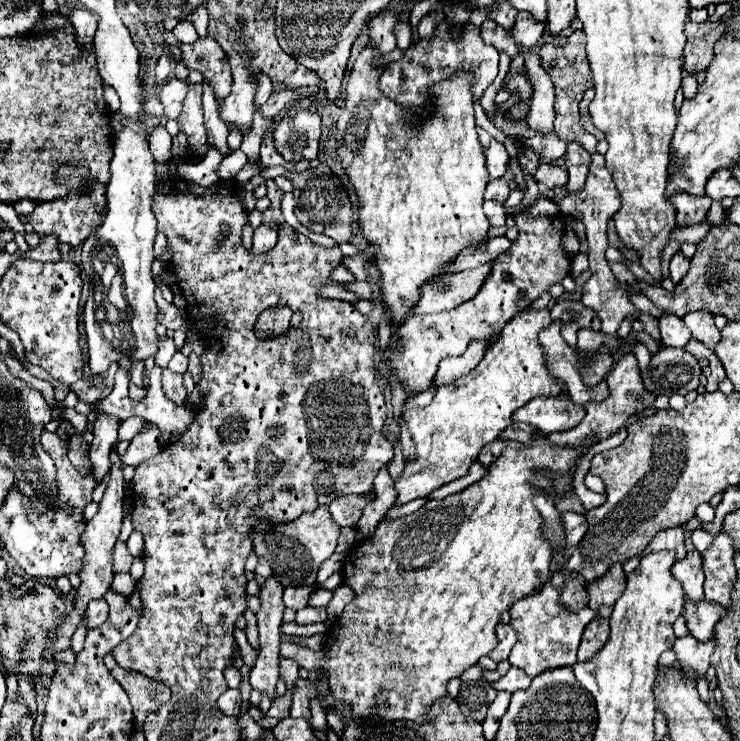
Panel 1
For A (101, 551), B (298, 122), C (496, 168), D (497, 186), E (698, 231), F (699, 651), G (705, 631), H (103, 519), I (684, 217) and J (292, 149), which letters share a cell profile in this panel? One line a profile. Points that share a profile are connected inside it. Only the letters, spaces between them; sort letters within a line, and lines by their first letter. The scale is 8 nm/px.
A H
B J
C
D
E
F
G
I

